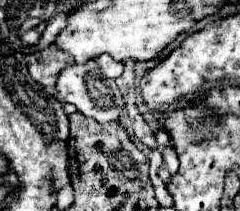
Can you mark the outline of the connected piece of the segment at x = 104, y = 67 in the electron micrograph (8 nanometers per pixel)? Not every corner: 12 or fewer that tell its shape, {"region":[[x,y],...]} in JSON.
{"region":[[108,54],[96,58],[106,78],[118,78],[124,72],[124,62]]}

